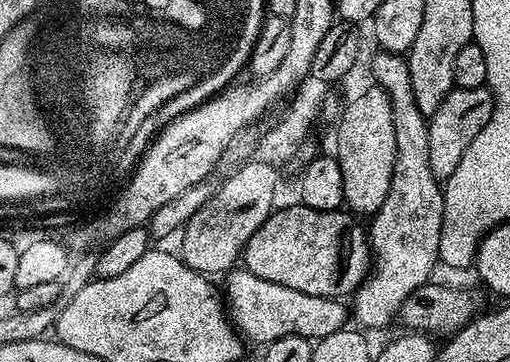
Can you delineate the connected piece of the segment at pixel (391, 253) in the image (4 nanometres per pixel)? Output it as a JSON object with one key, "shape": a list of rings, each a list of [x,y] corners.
{"shape":[[[377,52],[372,61],[372,77],[379,88],[386,91],[392,104],[392,122],[394,123],[394,175],[390,179],[390,192],[386,195],[382,207],[371,214],[372,226],[367,226],[368,240],[372,246],[372,268],[368,278],[356,288],[350,301],[350,309],[354,314],[357,326],[368,329],[380,329],[391,321],[397,320],[402,303],[418,287],[429,284],[432,268],[440,261],[440,236],[442,235],[442,219],[444,218],[444,191],[441,182],[430,171],[430,145],[428,123],[418,105],[414,103],[414,91],[410,87],[410,71],[407,60],[398,53]]]}

